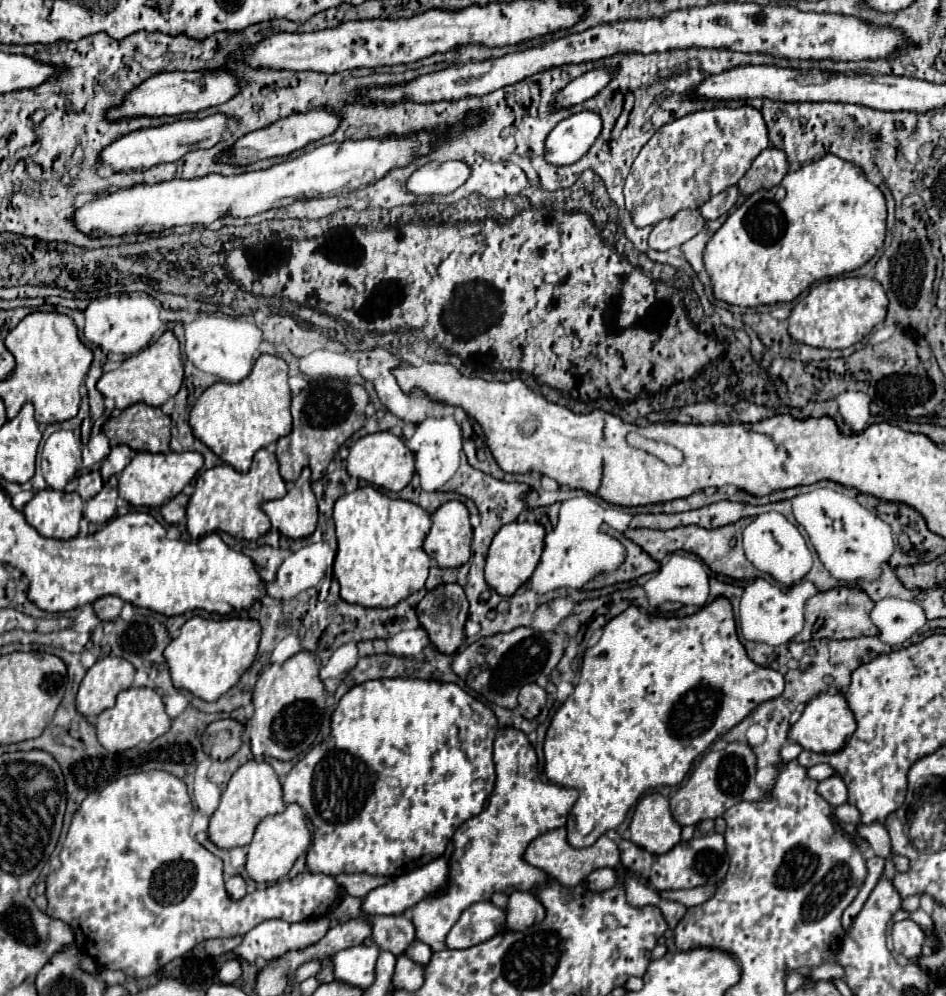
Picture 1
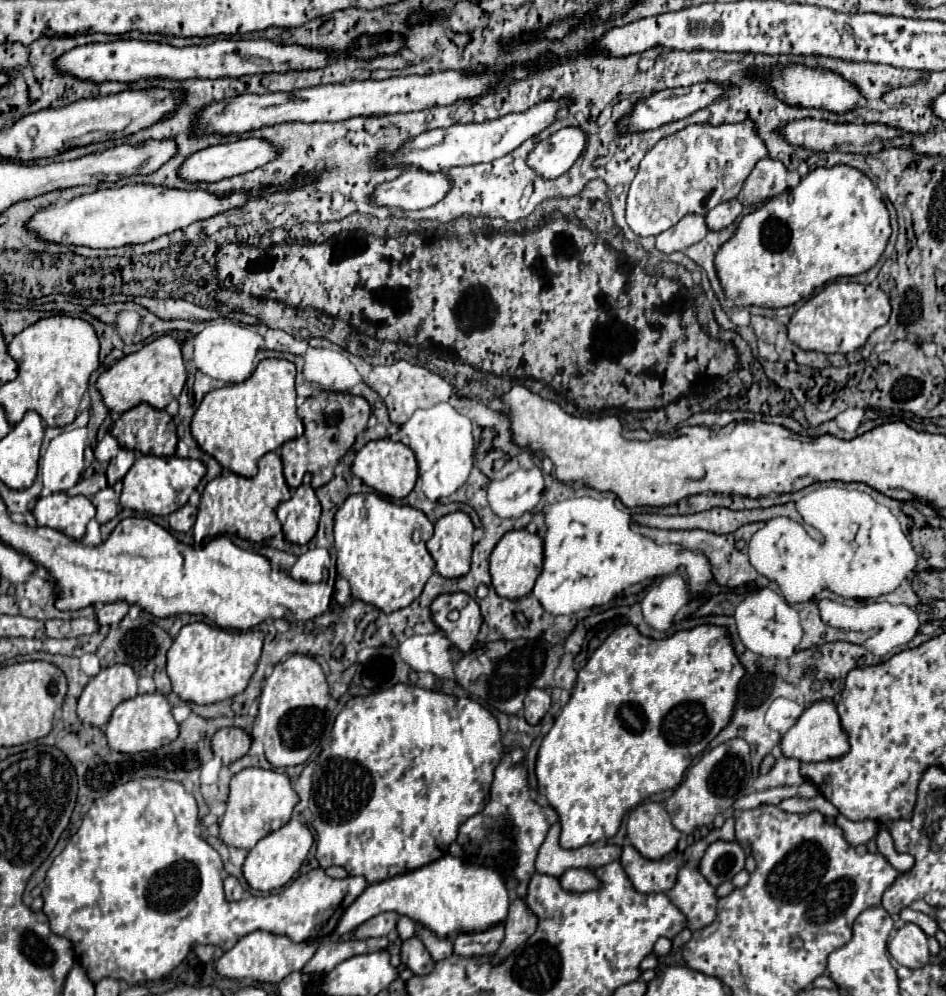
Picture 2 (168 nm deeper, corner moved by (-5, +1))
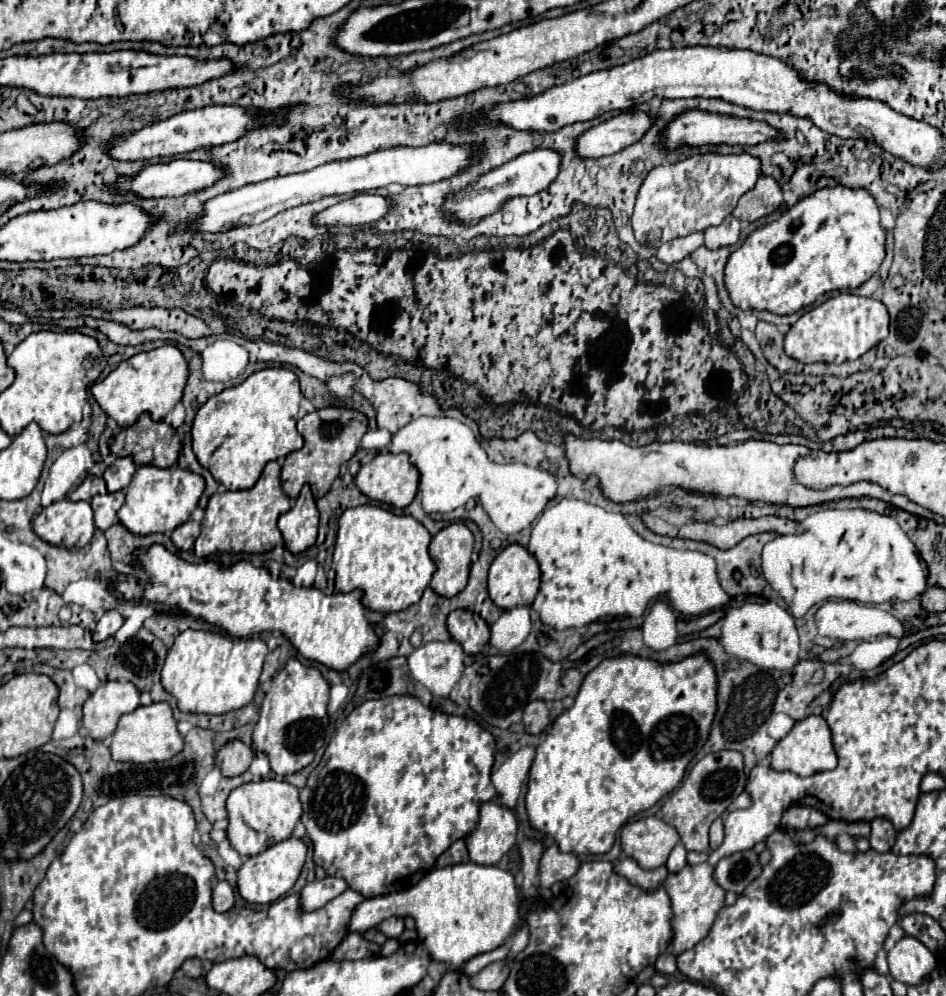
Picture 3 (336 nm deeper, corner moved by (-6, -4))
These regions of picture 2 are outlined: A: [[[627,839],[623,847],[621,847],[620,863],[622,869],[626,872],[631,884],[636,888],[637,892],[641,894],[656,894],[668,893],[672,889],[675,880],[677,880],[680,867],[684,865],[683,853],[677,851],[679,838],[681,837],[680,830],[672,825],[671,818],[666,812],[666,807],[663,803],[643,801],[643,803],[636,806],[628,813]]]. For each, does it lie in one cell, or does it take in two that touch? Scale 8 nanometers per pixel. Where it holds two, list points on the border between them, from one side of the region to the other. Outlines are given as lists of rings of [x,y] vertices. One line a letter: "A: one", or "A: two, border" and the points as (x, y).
A: two, border (627, 842), (649, 859), (659, 859), (669, 851), (676, 851)

